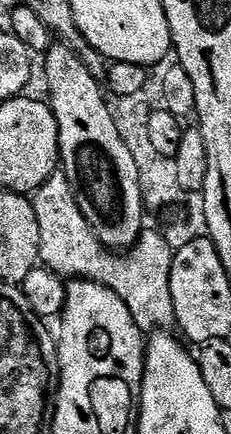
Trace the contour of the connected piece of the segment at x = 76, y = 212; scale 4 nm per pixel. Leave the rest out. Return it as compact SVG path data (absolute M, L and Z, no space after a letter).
M57 171L50 179L36 190L32 195L32 206L34 207L35 218L38 219L39 229L39 262L65 279L85 279L98 282L100 285L112 289L134 317L135 325L144 333L152 333L165 328L175 320L173 315L173 300L170 299L170 271L172 270L173 251L168 246L163 234L152 230L152 227L145 228L138 241L131 249L123 253L113 253L101 244L92 230L92 226L84 217L77 204L75 193L63 172Z

